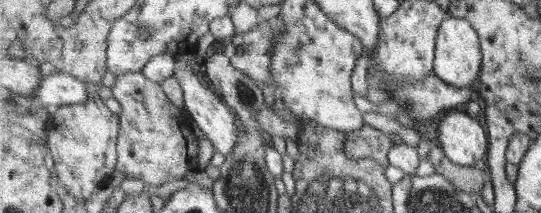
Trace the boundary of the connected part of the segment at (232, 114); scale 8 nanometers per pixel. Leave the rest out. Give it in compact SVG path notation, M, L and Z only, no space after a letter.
M195 53L187 55L179 55L177 57L177 69L174 72L182 90L185 106L189 111L189 116L192 121L204 133L204 136L212 143L216 151L224 156L229 156L233 153L233 149L238 145L241 138L241 126L239 125L236 112L223 100L214 87L209 87L201 79L197 73L197 67L193 64Z

